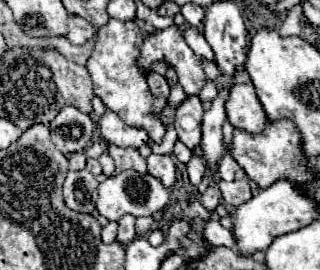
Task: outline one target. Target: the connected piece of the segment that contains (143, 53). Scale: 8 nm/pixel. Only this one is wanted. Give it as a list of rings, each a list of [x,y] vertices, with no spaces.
[[[178,26],[156,30],[144,38],[140,46],[140,68],[150,72],[154,62],[164,62],[168,68],[174,68],[188,96],[196,96],[206,84],[202,70],[204,58],[192,52],[184,40],[184,30]]]

